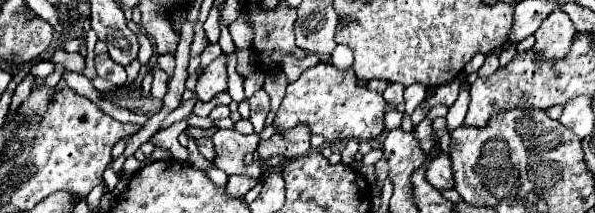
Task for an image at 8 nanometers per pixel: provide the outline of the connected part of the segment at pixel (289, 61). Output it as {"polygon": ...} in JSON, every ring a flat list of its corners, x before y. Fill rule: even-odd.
{"polygon":[[306,55,304,59,298,59,298,57,286,57,286,61,282,63,282,73,288,77,288,81,296,81,300,77,300,73,312,65,316,65,320,59,318,55]]}

